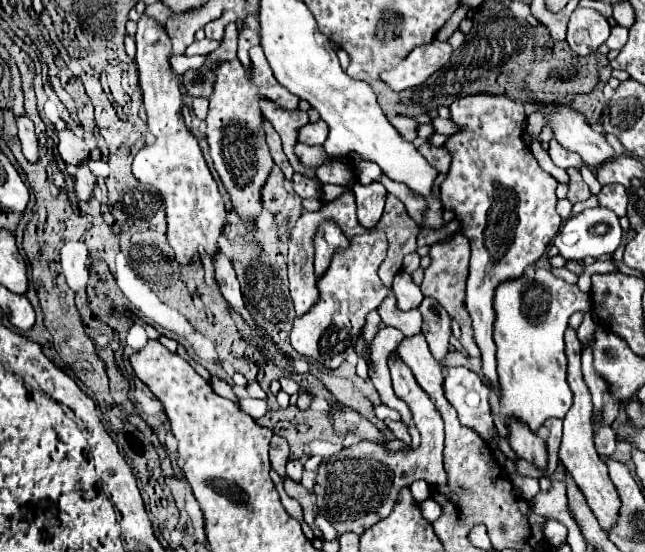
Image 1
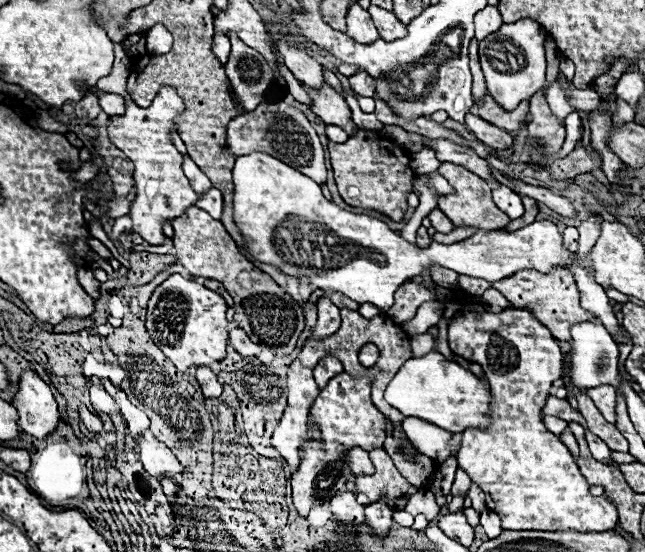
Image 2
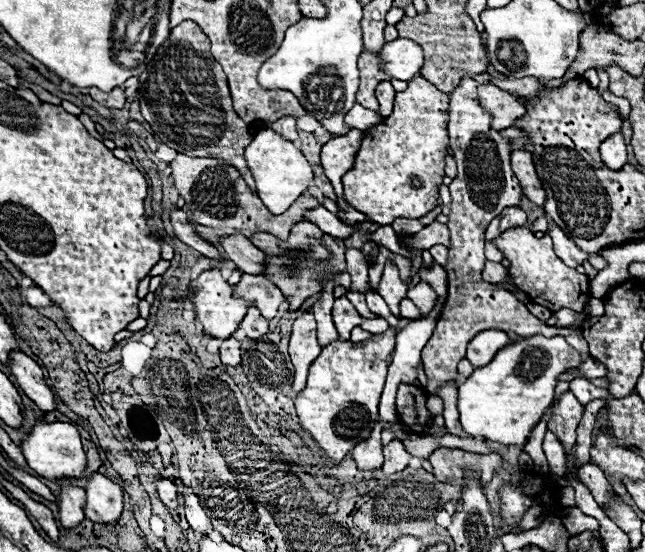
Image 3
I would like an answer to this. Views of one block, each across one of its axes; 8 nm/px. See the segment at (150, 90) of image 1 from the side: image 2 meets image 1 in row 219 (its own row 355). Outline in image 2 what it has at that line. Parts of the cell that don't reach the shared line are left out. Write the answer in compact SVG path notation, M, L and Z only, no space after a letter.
M172 274L152 294L146 312L146 330L154 344L174 362L178 370L190 366L210 366L226 358L228 332L226 332L226 302L220 294L206 286Z

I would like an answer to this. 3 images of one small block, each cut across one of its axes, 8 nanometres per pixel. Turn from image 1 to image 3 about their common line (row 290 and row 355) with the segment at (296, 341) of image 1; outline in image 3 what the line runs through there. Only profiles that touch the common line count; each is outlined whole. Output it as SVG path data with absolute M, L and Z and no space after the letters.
M386 330L384 334L374 334L370 340L356 344L334 340L324 346L320 356L312 362L306 388L296 396L296 412L300 426L312 434L332 462L340 462L360 440L370 436L372 424L378 420L378 402L392 350L394 334Z

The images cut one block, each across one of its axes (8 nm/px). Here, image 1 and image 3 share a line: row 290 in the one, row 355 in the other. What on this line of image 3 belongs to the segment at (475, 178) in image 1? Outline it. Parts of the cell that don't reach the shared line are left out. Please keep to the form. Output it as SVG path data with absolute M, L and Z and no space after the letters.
M482 330L478 332L470 344L468 344L468 354L466 358L472 362L472 366L486 366L500 348L510 344L510 338L502 330Z

